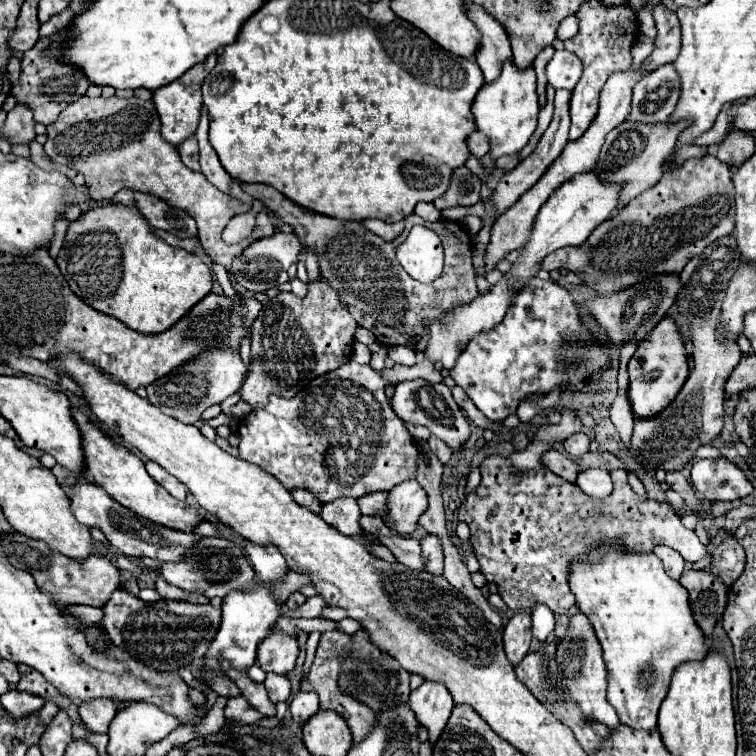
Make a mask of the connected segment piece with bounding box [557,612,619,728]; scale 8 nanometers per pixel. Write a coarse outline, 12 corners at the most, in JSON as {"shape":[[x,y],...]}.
{"shape":[[577,612],[557,644],[563,686],[585,718],[619,726],[589,618]]}

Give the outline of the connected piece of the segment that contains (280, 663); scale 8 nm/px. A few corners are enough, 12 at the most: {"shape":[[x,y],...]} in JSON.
{"shape":[[281,632],[257,648],[259,668],[287,676],[299,656],[297,640]]}

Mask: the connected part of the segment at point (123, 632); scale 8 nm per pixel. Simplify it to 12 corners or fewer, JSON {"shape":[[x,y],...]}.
{"shape":[[121,588],[101,626],[145,666],[203,658],[221,610]]}

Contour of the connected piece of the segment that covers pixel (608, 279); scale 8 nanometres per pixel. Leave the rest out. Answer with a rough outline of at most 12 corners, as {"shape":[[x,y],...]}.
{"shape":[[689,158],[541,260],[601,296],[735,228],[731,166]]}

